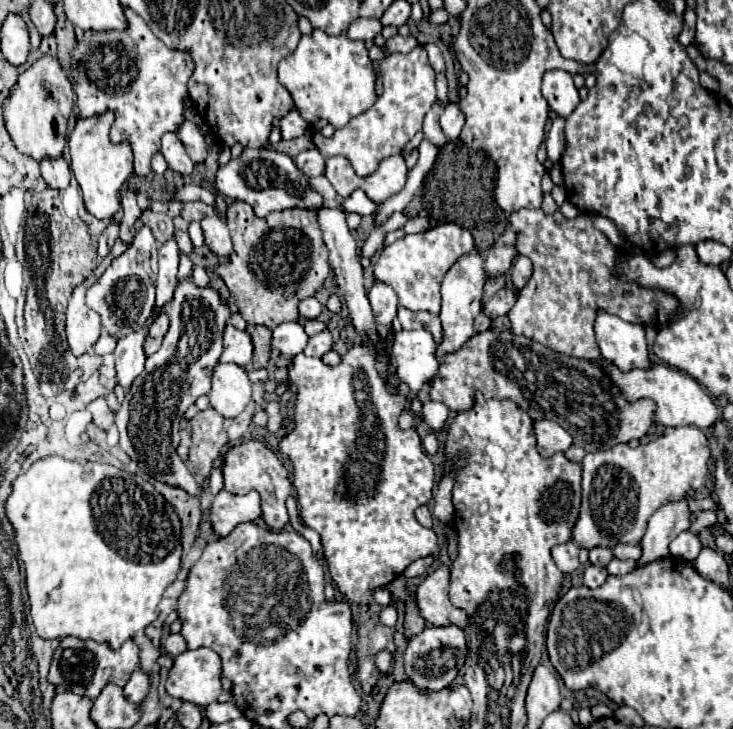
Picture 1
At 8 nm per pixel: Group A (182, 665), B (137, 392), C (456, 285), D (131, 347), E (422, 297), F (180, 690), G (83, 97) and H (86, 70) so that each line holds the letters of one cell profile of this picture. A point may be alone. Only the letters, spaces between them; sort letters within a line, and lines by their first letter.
A F
B
C
D
E
G H

